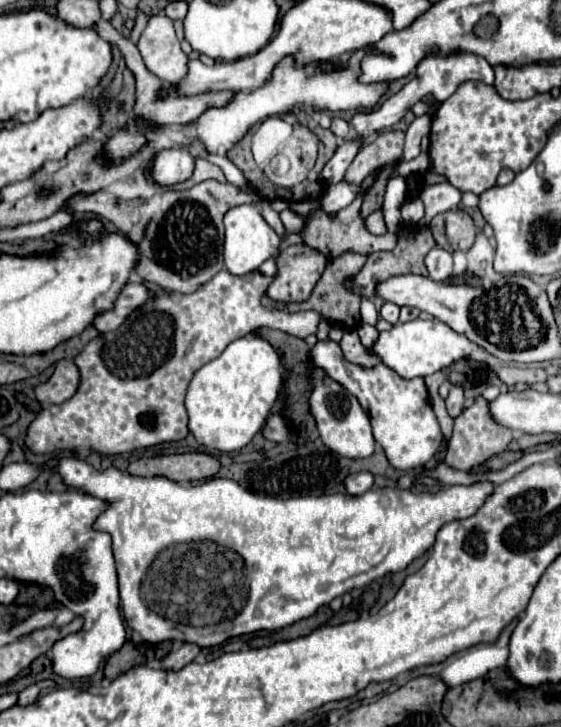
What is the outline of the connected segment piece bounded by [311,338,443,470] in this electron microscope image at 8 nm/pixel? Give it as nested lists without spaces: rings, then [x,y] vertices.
[[[329,338],[319,340],[311,346],[311,358],[317,368],[321,368],[331,380],[341,384],[347,392],[351,392],[359,400],[359,404],[371,418],[373,436],[377,444],[383,446],[389,462],[395,468],[415,470],[427,464],[431,456],[435,456],[435,452],[441,446],[443,434],[435,418],[435,412],[431,410],[423,378],[403,380],[383,364],[377,364],[371,370],[359,368],[357,364],[347,362],[339,344]]]

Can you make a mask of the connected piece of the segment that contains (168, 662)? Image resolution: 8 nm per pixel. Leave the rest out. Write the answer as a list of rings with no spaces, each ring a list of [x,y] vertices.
[[[177,644],[165,658],[163,658],[163,670],[181,670],[185,664],[189,664],[199,654],[199,648],[195,644]]]

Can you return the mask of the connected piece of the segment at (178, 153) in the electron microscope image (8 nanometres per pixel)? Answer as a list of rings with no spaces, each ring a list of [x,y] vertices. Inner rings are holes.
[[[185,148],[161,150],[151,166],[151,178],[163,186],[187,180],[193,174],[193,156]]]

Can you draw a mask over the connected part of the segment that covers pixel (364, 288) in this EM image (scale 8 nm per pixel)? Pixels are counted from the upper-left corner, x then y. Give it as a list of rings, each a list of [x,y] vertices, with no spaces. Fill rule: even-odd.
[[[409,224],[409,234],[403,236],[397,244],[395,250],[391,252],[373,252],[367,258],[367,264],[363,266],[363,270],[355,276],[355,280],[351,284],[347,284],[353,292],[365,296],[365,298],[373,298],[377,294],[377,282],[385,282],[385,278],[391,276],[401,276],[401,274],[421,274],[421,276],[429,276],[429,272],[425,270],[423,258],[425,254],[435,246],[433,234],[429,230],[419,230],[415,224]]]

